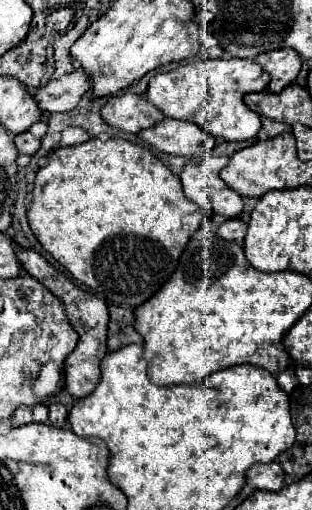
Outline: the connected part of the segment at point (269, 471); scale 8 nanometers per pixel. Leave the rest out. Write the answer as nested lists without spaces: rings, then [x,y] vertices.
[[[277,461],[273,463],[255,463],[249,471],[247,471],[247,485],[253,489],[267,489],[267,491],[279,491],[285,485],[285,473],[283,469],[277,465]]]

